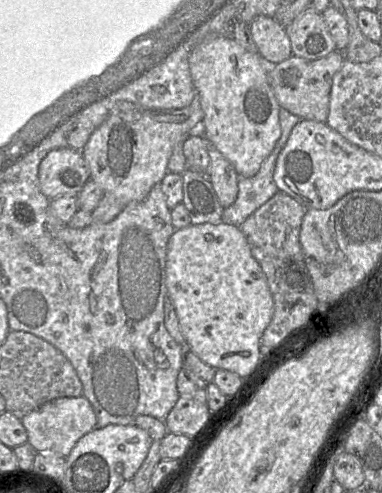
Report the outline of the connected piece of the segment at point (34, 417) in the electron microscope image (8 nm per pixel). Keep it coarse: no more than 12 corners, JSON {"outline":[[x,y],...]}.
{"outline":[[82,395],[49,401],[21,422],[36,452],[67,457],[95,429]]}

